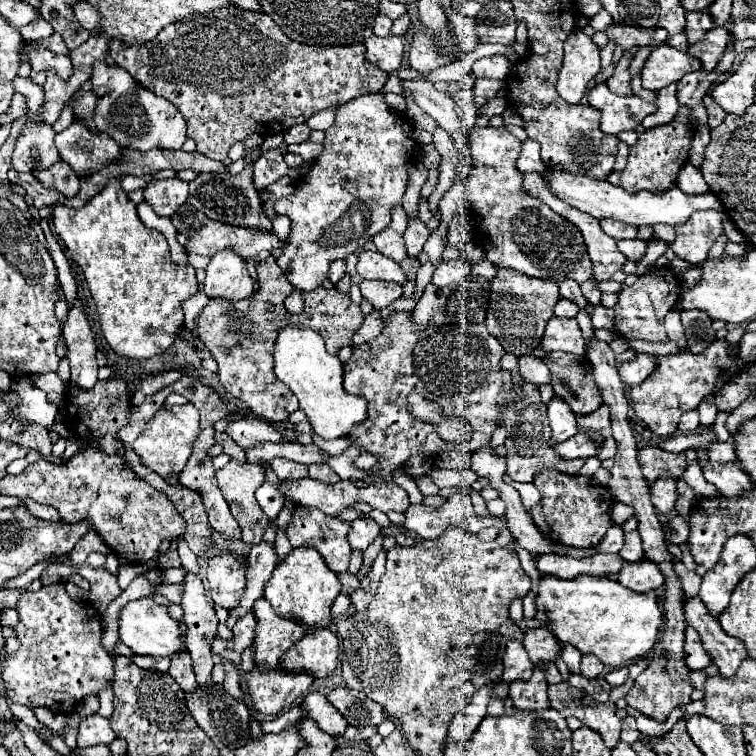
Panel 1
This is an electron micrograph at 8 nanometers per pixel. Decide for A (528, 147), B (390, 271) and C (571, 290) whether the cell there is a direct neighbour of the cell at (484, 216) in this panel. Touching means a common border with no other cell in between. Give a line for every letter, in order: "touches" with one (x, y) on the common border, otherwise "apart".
A: touches (517, 159)
B: apart
C: touches (569, 278)

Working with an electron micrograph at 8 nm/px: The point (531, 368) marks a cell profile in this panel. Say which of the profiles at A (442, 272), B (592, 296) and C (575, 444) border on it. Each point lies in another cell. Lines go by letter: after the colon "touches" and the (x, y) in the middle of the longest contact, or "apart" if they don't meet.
A: apart
B: apart
C: apart

